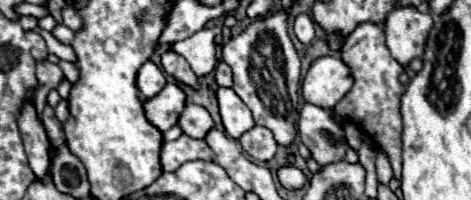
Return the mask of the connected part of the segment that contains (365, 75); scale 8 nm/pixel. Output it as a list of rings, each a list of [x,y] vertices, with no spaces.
[[[362,22],[356,30],[346,38],[342,48],[342,60],[352,68],[354,86],[352,90],[334,106],[342,122],[354,120],[360,124],[368,136],[390,156],[394,176],[400,178],[402,170],[402,118],[400,118],[400,98],[404,94],[404,86],[400,84],[398,76],[404,68],[390,56],[384,44],[384,24]]]

